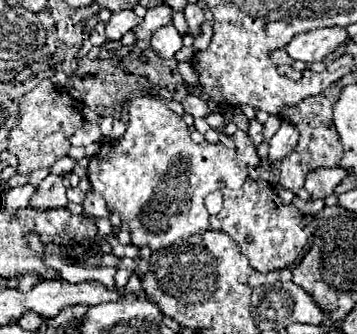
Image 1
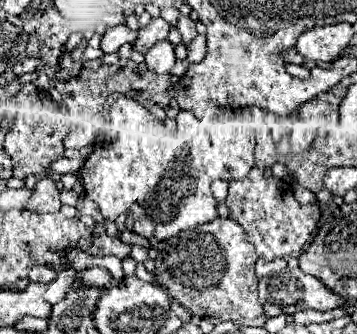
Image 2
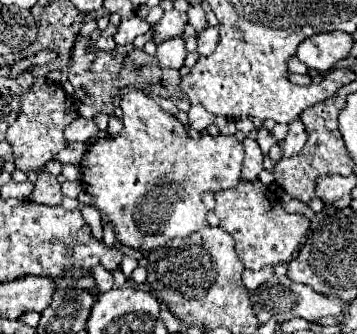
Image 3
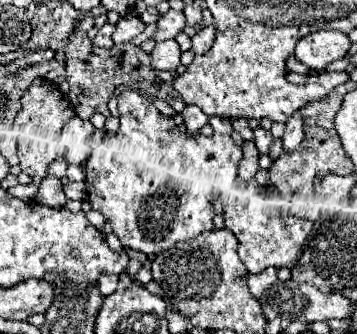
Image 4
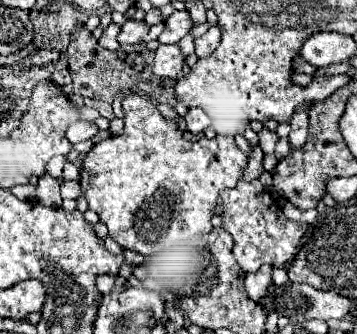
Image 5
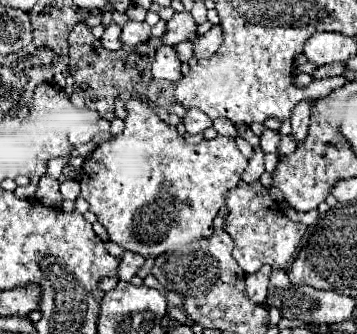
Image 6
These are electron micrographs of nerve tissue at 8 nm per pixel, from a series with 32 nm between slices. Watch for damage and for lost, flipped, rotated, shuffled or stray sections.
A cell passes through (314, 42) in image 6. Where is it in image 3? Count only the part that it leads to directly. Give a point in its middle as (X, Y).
(321, 52)

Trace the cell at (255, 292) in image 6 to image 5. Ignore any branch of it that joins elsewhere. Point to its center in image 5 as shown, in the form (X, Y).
(257, 284)

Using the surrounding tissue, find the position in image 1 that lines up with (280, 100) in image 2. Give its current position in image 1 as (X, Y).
(273, 102)

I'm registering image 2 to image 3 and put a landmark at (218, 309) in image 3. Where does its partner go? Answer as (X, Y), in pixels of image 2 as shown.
(230, 301)

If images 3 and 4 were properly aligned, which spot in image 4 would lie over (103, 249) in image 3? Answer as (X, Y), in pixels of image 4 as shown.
(107, 250)

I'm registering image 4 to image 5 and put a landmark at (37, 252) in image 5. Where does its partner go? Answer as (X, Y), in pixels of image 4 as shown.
(41, 253)

